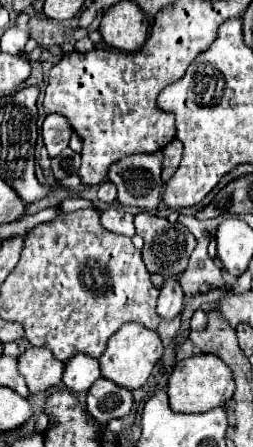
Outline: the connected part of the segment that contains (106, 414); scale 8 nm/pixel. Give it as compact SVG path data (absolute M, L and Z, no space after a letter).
M102 377L94 381L86 393L86 413L100 425L106 425L116 417L126 417L132 409L132 403L132 391L126 391L124 387L118 387Z

